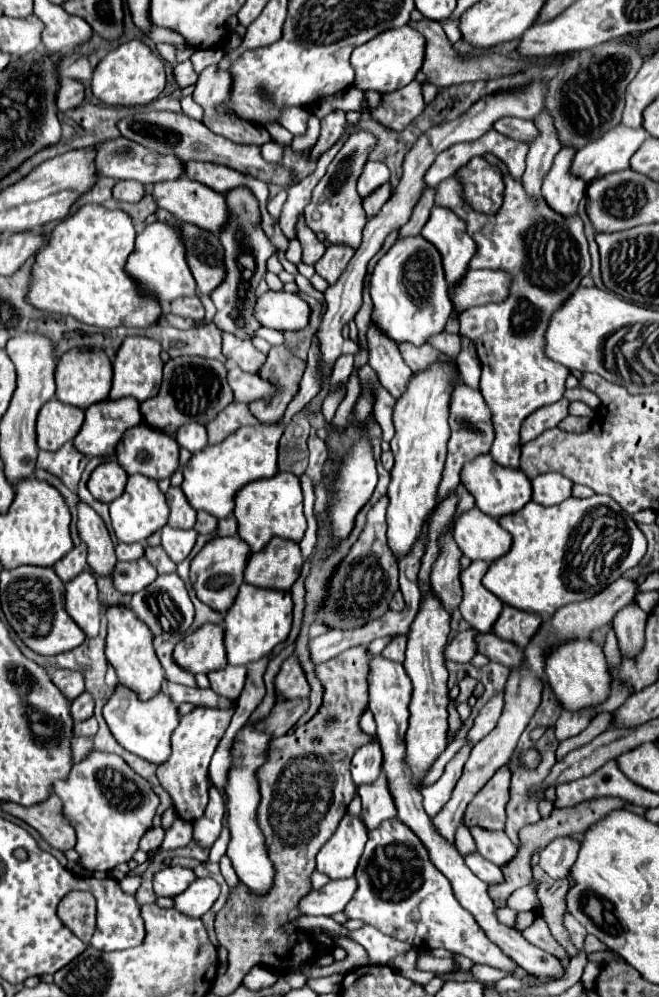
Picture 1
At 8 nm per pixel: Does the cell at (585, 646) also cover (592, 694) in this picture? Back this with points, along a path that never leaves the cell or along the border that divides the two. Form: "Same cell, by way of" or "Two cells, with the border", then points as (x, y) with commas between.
Same cell, by way of (597, 673), (593, 694)

